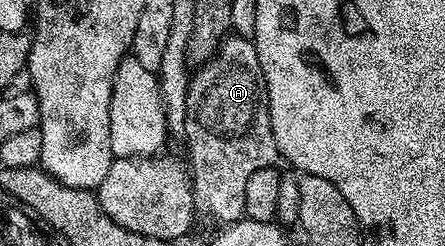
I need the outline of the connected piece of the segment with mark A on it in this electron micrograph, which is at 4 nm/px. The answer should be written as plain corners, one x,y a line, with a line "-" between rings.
227,36
223,38
218,51
200,68
193,71
186,97
186,150
190,153
194,200
199,211
219,218
222,224
237,222
246,213
244,188
248,176
260,168
274,166
280,155
276,136
272,136
270,101
266,95
266,81
260,68
260,56
249,38

